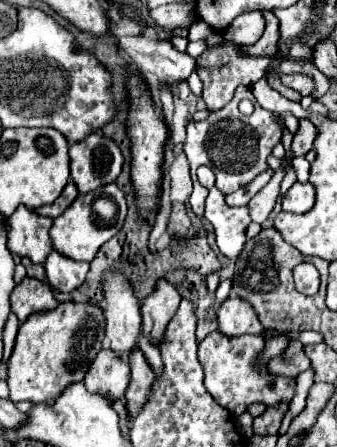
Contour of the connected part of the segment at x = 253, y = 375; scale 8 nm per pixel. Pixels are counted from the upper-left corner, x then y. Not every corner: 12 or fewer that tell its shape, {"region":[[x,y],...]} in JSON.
{"region":[[211,332],[199,342],[205,388],[239,417],[275,406],[291,380],[255,368],[261,336]]}

